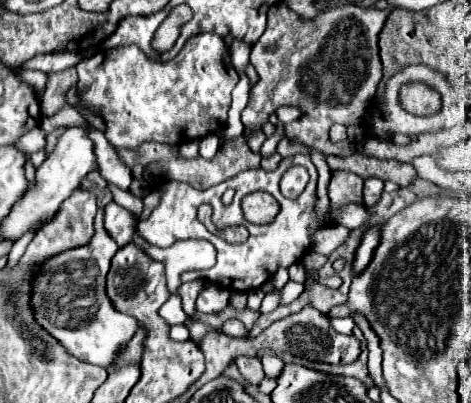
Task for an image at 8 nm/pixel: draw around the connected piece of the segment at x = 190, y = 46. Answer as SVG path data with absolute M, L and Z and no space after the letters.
M198 34L194 38L188 38L182 50L170 62L162 64L150 62L150 58L138 46L98 50L96 54L80 62L76 66L76 72L80 102L92 112L104 116L104 122L108 126L107 140L115 148L126 150L136 150L142 142L182 144L186 140L214 134L228 120L230 94L239 81L239 75L230 62L230 52L223 37L218 34Z

